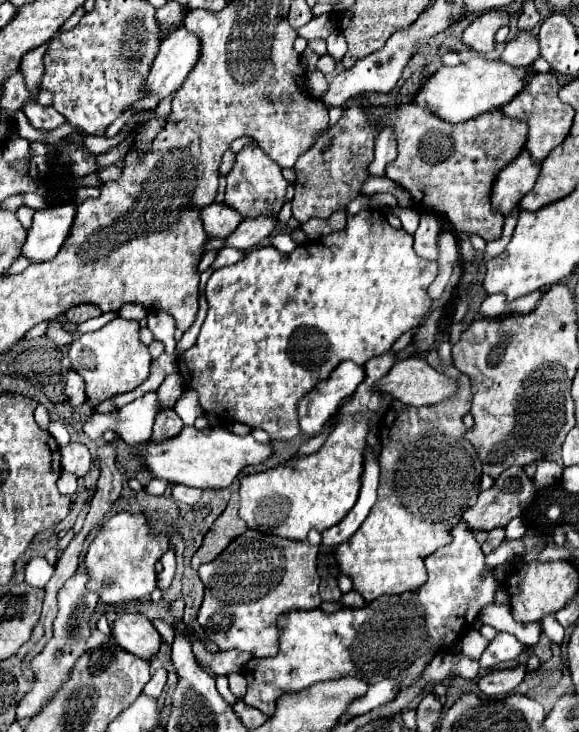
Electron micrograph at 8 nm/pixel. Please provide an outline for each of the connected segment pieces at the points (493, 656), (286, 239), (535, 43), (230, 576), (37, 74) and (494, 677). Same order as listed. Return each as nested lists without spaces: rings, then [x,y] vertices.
[[[499,632],[491,644],[487,646],[487,650],[481,656],[481,668],[489,670],[499,666],[501,662],[509,662],[509,660],[517,660],[523,652],[529,652],[529,646],[521,644],[513,634],[509,632]]]
[[[277,234],[277,236],[273,236],[271,246],[273,246],[273,248],[279,248],[281,254],[289,254],[297,244],[291,240],[289,234]]]
[[[521,30],[513,40],[507,42],[501,60],[511,66],[531,66],[539,58],[539,40],[533,30]]]
[[[247,530],[237,536],[225,552],[199,568],[205,582],[205,598],[197,622],[219,650],[245,650],[255,658],[275,656],[279,650],[277,618],[289,610],[313,610],[321,606],[317,550],[321,534],[311,532],[307,540],[285,540],[273,534]]]
[[[43,44],[43,46],[27,52],[21,58],[21,72],[25,74],[25,82],[33,94],[39,92],[39,80],[43,74],[43,56],[45,56],[47,48],[49,48],[49,44]]]
[[[517,666],[517,668],[511,668],[511,670],[493,670],[493,672],[483,674],[477,680],[477,686],[483,694],[487,694],[491,698],[503,696],[503,694],[513,692],[521,684],[525,672],[527,672],[525,666]]]

